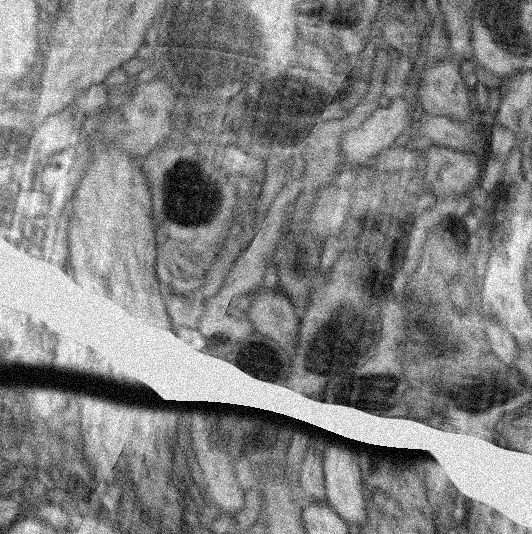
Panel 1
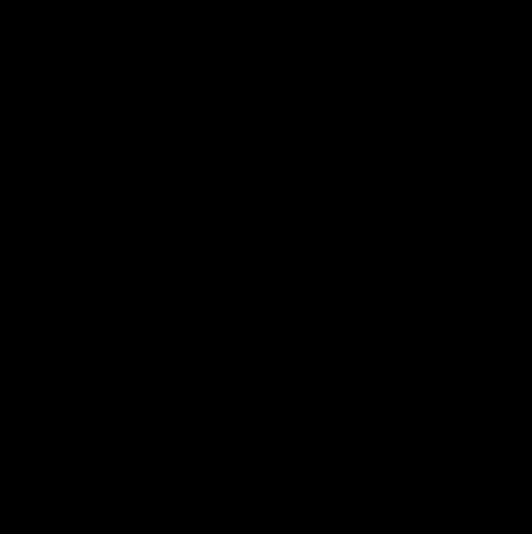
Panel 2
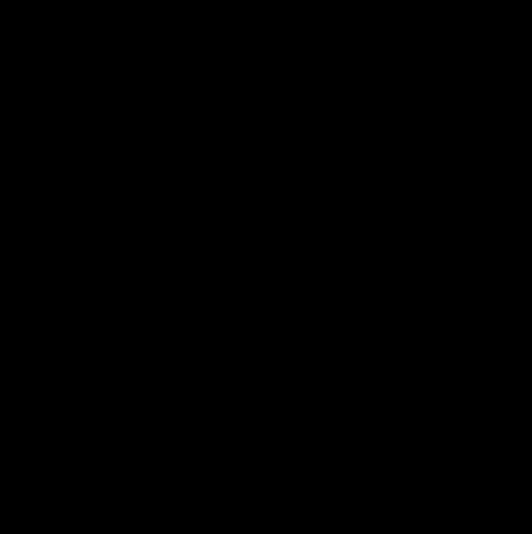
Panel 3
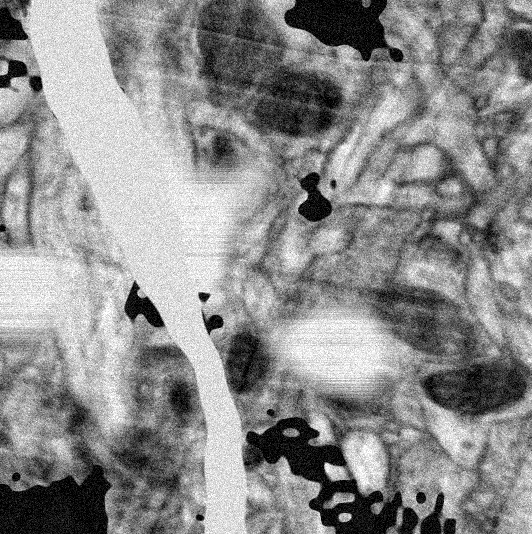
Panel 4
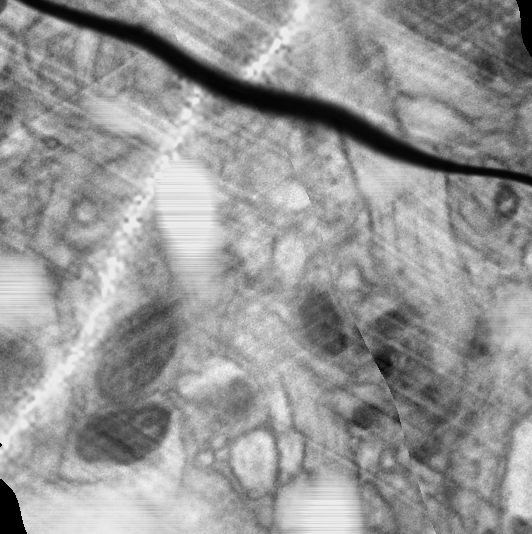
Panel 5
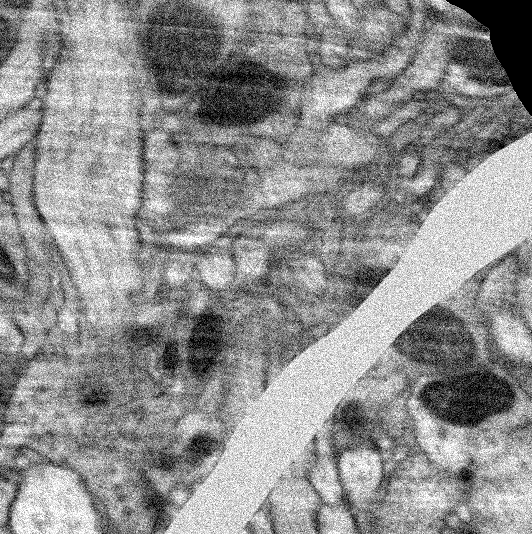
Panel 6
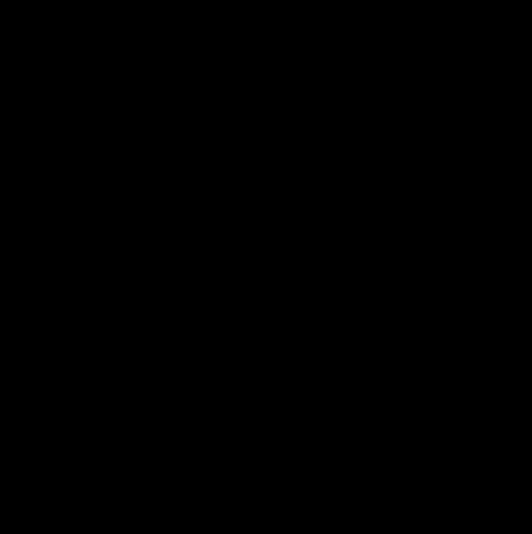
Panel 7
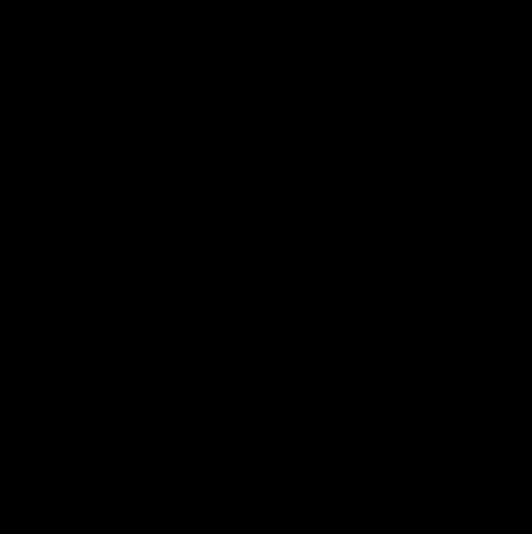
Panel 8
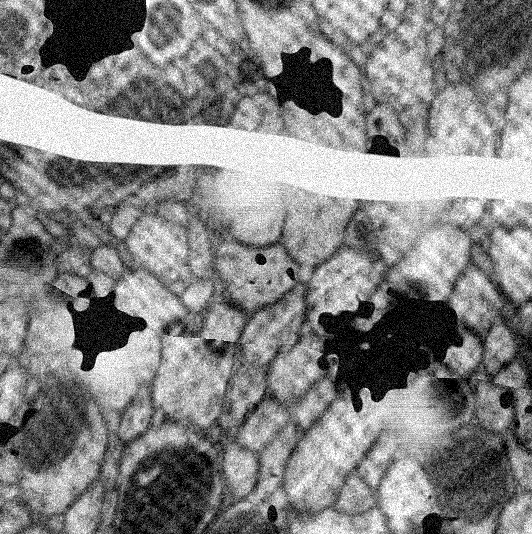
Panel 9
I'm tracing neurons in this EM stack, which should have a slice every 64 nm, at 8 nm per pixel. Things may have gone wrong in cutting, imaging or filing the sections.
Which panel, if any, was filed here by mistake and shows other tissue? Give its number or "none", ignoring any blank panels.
9

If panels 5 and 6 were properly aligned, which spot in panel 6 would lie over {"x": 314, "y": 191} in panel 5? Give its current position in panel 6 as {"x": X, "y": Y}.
{"x": 190, "y": 198}

